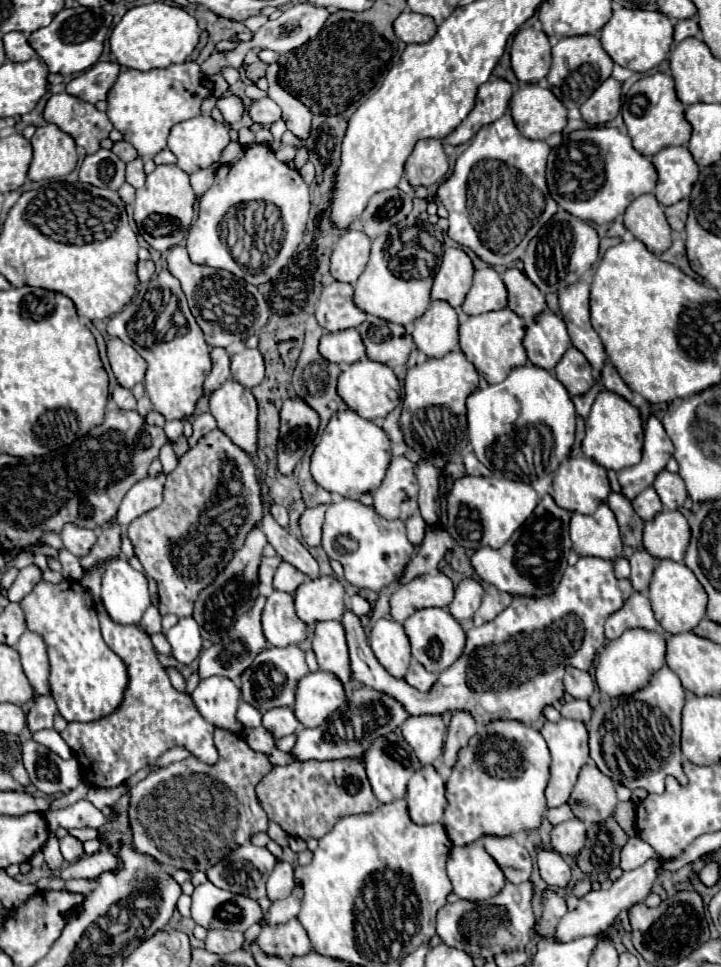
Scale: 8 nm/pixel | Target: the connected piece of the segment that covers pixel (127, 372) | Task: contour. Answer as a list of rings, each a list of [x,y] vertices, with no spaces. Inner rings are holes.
[[[117,337],[107,341],[107,359],[115,373],[115,379],[121,387],[131,389],[135,383],[143,381],[145,375],[145,359],[127,343]]]

